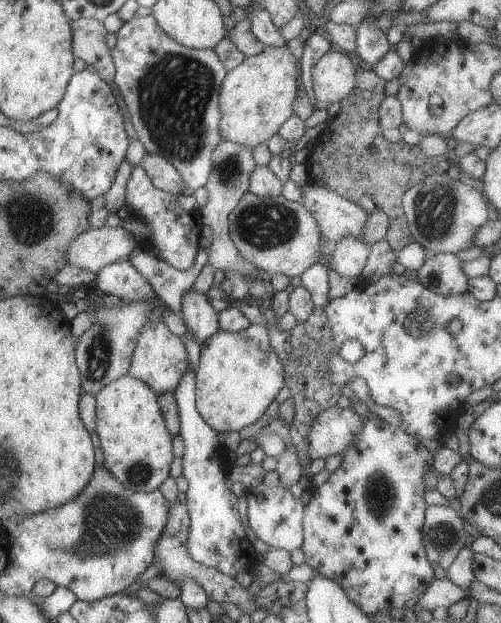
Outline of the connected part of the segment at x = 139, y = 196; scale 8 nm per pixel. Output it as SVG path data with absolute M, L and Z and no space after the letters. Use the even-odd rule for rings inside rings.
M142 165L134 166L131 178L126 186L127 204L134 209L133 218L142 220L153 234L149 239L151 250L157 258L161 258L173 268L180 271L189 270L195 264L195 258L199 254L199 238L202 229L200 217L197 211L187 212L181 208L177 201L177 195L159 190Z

